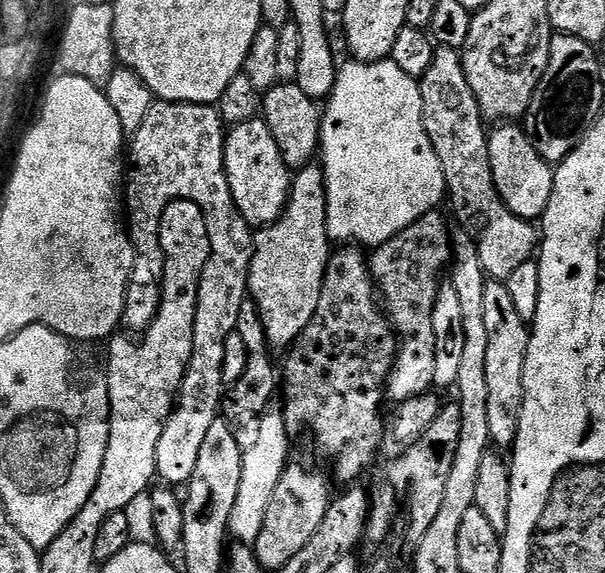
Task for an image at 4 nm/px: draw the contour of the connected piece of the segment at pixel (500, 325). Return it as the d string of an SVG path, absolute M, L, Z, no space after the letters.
M489 279L488 285L486 286L486 338L488 341L490 341L486 346L486 386L488 387L490 393L487 411L490 421L490 438L492 439L492 444L500 450L511 449L512 445L516 442L516 435L518 434L518 422L520 421L522 406L524 405L524 379L526 378L526 354L528 353L529 335L529 321L524 320L522 318L522 314L518 314L518 309L514 306L513 297L510 294L507 283L501 282L499 280Z

